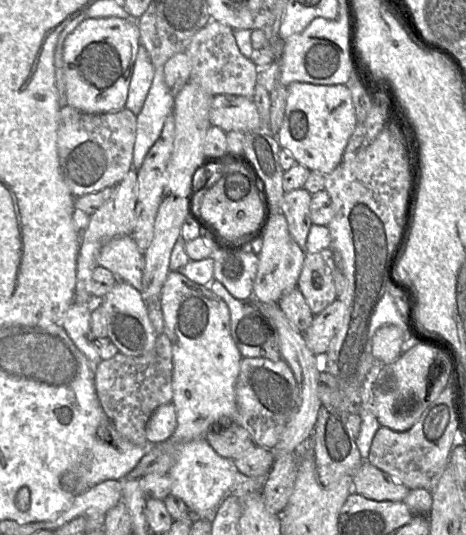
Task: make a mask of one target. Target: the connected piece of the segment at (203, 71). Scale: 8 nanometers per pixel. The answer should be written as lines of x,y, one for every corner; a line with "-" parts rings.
210,17
208,23
192,37
184,52
191,62
189,81
209,95
236,95
253,99
257,67
239,51
232,28

